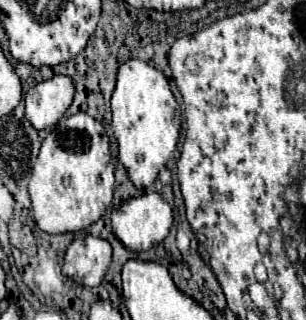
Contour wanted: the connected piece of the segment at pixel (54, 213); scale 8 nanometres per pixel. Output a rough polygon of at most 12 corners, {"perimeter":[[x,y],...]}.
{"perimeter":[[86,113],[42,141],[28,191],[46,233],[96,223],[114,197],[106,129]]}

